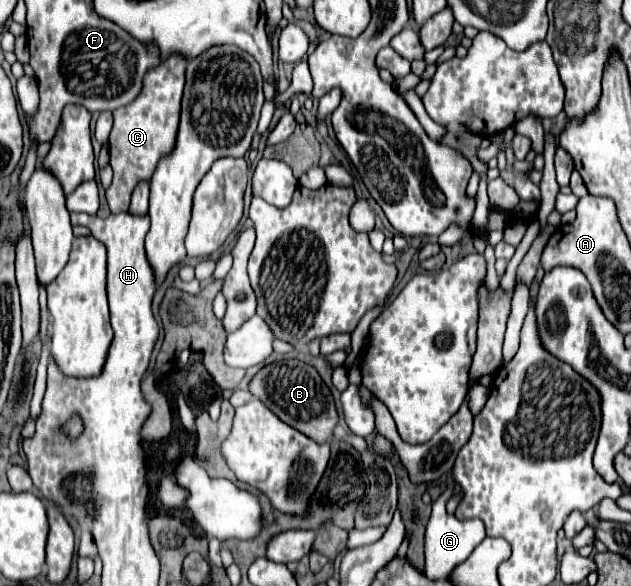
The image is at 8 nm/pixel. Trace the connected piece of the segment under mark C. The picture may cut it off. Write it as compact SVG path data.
M175 53L169 55L159 67L151 69L145 75L143 91L139 93L139 97L133 103L113 111L113 131L109 137L113 183L105 191L111 213L121 213L129 209L129 197L135 185L141 179L149 181L157 167L157 161L173 149L177 139L177 127L179 127L185 67L187 67L185 57Z

